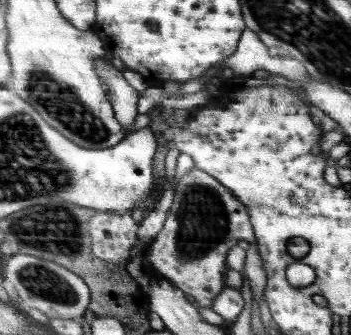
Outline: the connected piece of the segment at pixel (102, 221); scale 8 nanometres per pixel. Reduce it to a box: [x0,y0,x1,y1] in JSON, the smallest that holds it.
[91,211,139,265]

